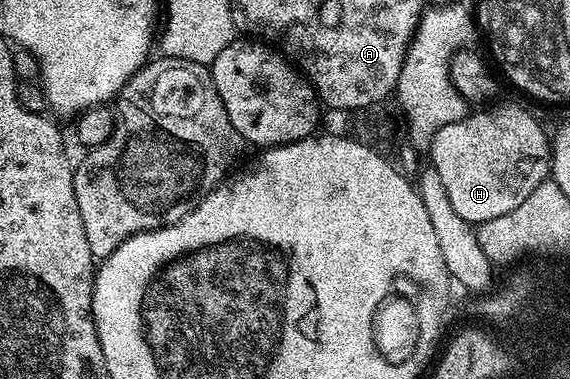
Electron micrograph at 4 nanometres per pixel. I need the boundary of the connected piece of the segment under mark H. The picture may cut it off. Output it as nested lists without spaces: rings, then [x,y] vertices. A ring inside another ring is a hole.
[[[488,105],[456,123],[446,124],[432,140],[429,153],[430,165],[434,166],[445,186],[453,210],[467,222],[478,224],[488,222],[505,212],[513,212],[533,188],[537,188],[548,177],[551,169],[551,142],[543,126],[523,106]]]

